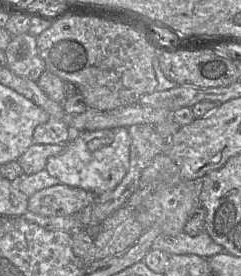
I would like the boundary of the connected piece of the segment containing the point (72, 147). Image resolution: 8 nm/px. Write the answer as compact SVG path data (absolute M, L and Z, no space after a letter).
M126 127L72 132L63 152L49 157L45 169L62 184L82 188L95 195L102 194L115 189L128 172L130 145L131 138Z

